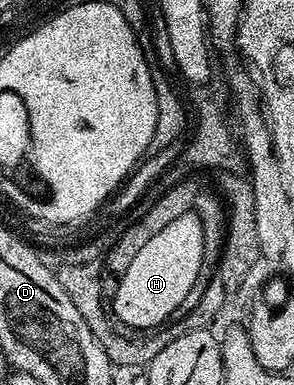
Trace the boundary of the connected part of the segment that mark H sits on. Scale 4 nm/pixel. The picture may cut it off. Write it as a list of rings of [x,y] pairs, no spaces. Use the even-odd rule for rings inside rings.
[[[190,210],[177,217],[177,221],[169,221],[161,233],[149,237],[137,257],[133,257],[129,269],[118,276],[115,300],[109,303],[114,318],[127,329],[166,324],[193,288],[197,275],[201,273],[202,259],[203,221],[194,210]]]

